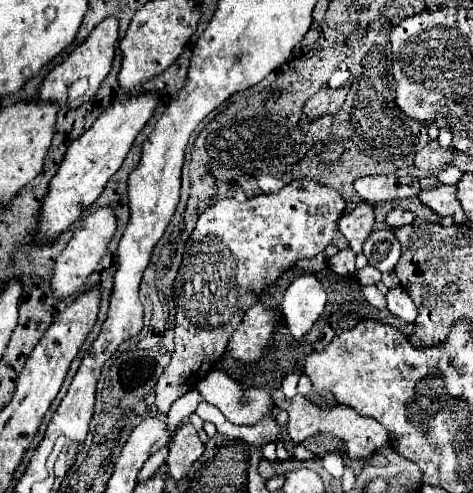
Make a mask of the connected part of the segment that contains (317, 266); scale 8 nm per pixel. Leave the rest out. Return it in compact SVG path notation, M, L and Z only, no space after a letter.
M318 253L318 255L312 257L312 259L302 259L302 261L294 263L294 267L304 269L304 271L312 271L312 273L322 271L322 269L326 267L326 255L324 255L324 253Z

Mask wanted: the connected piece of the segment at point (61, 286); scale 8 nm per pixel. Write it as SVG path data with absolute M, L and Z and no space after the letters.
M104 205L104 207L98 207L94 211L90 211L90 215L86 215L82 219L82 225L74 231L68 247L58 255L56 259L56 267L54 267L54 277L52 277L52 289L54 289L54 295L58 299L64 299L68 295L74 295L76 291L82 289L82 285L86 283L86 277L98 267L98 261L102 259L102 255L106 253L106 247L108 243L112 241L114 237L114 231L116 231L118 223L116 223L116 213L112 207Z

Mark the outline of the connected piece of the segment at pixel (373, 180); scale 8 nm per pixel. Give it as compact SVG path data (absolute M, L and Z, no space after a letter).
M370 175L354 181L360 197L376 197L376 205L396 199L406 199L420 193L416 177L410 175Z

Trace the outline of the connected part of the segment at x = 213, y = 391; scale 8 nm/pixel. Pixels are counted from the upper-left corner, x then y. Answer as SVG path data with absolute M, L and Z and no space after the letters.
M212 369L196 389L206 403L216 405L234 425L256 425L270 417L274 409L272 395L254 387L244 387L220 369Z

